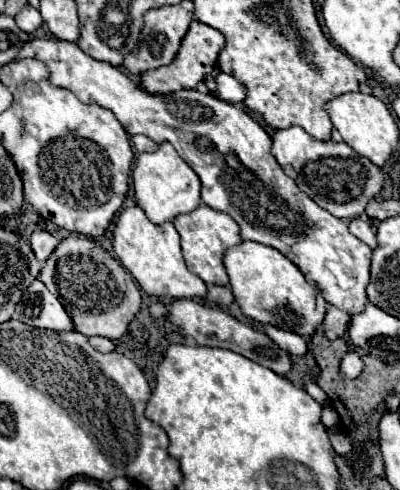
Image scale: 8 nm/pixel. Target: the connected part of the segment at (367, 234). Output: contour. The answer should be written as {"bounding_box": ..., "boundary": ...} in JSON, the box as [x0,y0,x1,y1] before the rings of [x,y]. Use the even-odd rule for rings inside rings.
{"bounding_box":[350,218,378,250],"boundary":[[[354,218],[354,220],[350,222],[350,232],[352,232],[354,236],[358,236],[364,244],[368,244],[372,250],[378,246],[376,234],[374,234],[374,230],[370,228],[370,224],[366,222],[366,218]]]}

